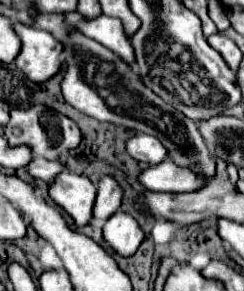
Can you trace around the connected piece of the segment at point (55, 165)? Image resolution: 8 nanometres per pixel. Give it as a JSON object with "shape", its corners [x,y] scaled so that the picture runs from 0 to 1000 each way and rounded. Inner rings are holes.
{"shape":[[[139,543],[139,557],[123,557],[123,577],[115,591],[148,612],[148,619],[172,619],[172,625],[221,625],[221,612],[262,584],[270,570],[246,557],[246,550],[189,550],[189,543]]]}

